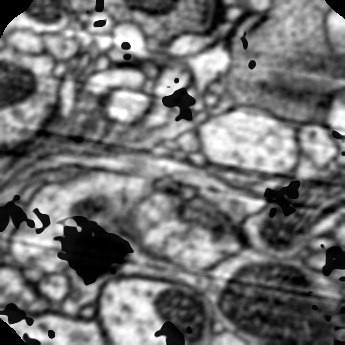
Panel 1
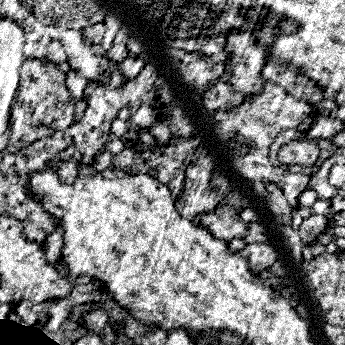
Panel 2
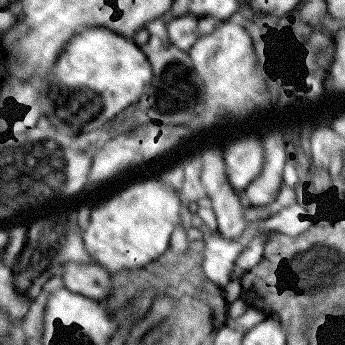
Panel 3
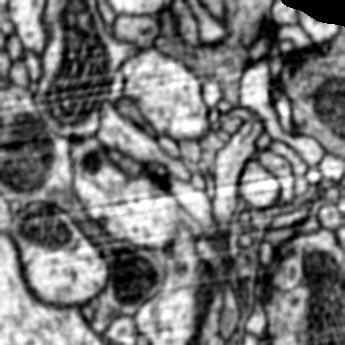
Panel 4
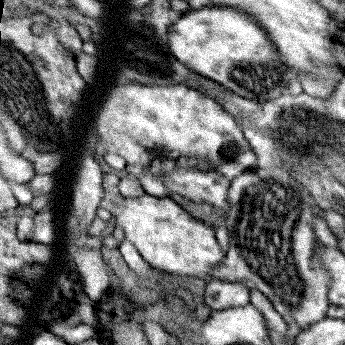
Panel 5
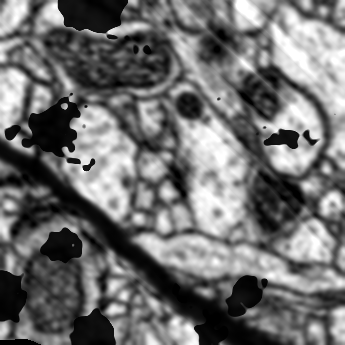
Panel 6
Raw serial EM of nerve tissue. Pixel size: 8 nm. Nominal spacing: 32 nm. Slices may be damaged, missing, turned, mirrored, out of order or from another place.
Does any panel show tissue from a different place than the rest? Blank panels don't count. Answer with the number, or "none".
2

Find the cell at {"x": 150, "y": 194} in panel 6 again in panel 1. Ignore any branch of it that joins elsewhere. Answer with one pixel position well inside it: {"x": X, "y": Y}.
{"x": 190, "y": 141}

